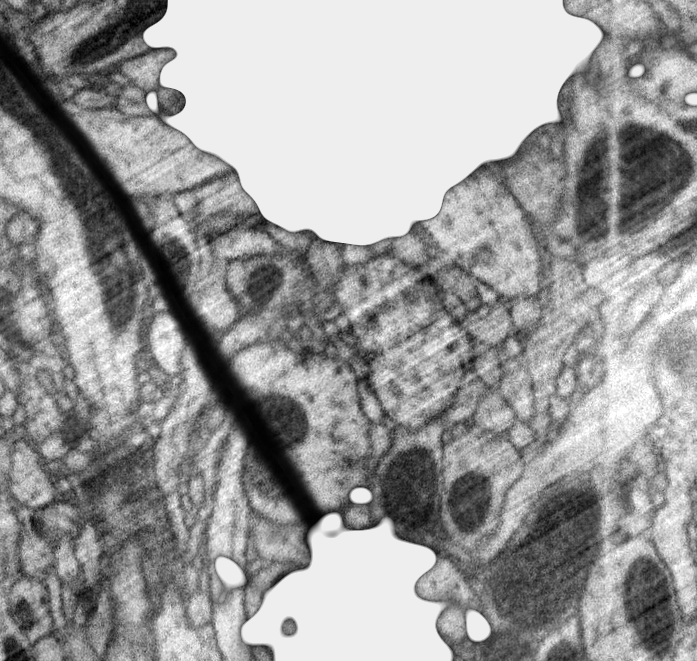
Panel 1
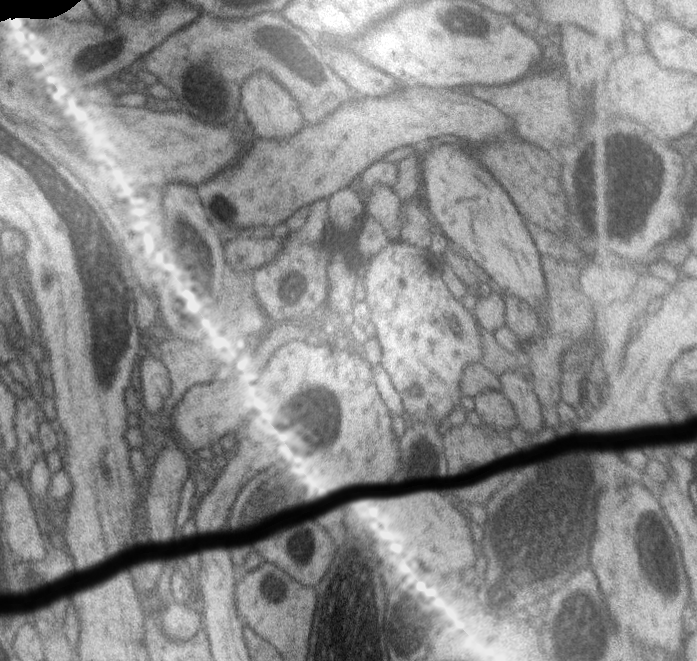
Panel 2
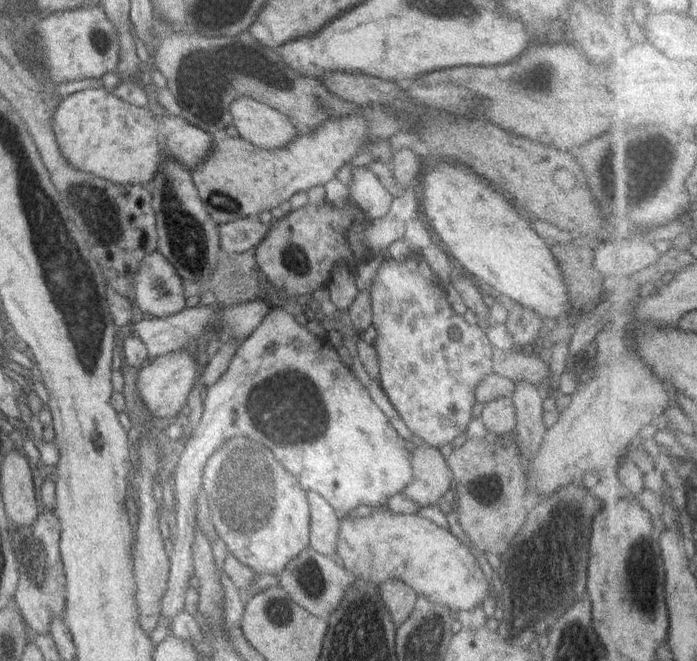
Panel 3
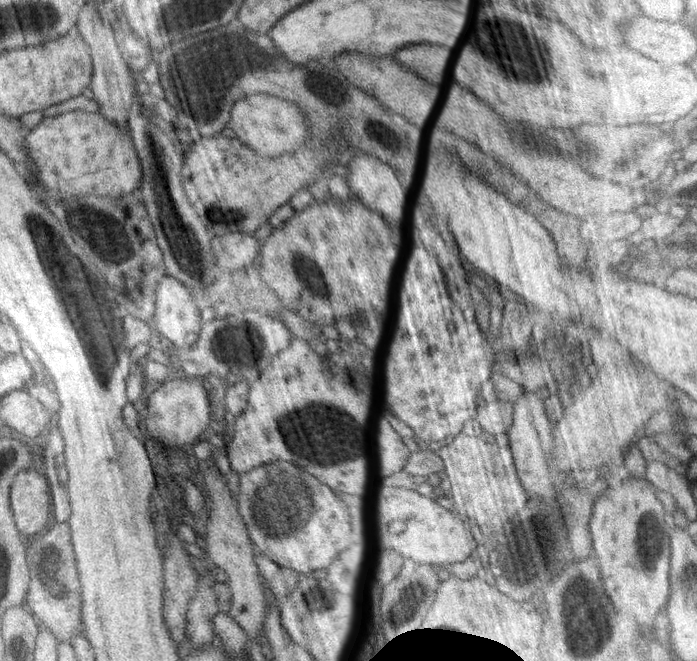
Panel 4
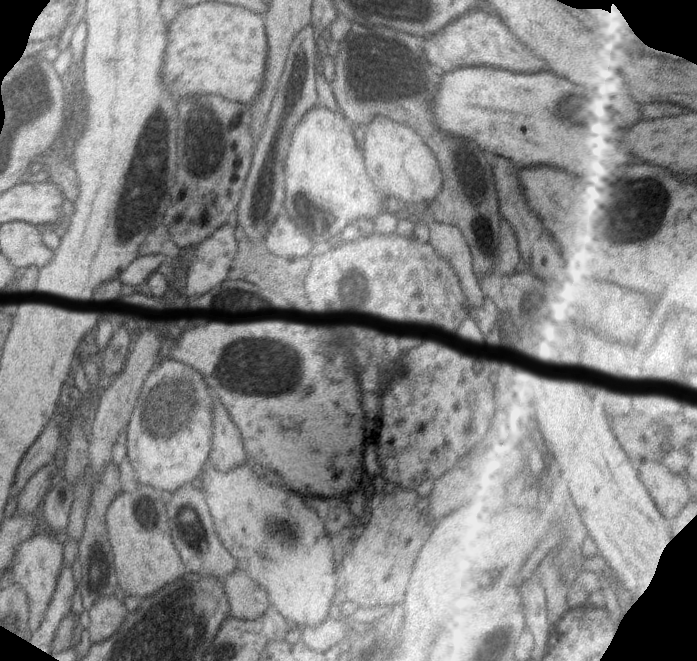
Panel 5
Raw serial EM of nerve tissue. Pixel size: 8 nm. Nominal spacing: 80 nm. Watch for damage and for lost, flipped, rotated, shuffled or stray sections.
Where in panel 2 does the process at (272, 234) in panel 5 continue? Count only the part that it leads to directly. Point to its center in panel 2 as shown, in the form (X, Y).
(246, 255)

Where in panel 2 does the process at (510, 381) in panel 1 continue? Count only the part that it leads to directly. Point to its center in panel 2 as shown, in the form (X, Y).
(517, 390)

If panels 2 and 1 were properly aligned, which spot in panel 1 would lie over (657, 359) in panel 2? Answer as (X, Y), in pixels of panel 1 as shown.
(656, 335)

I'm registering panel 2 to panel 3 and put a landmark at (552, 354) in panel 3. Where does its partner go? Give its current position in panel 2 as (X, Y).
(550, 373)

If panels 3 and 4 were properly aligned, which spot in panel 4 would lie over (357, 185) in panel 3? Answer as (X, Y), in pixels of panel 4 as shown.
(373, 190)

